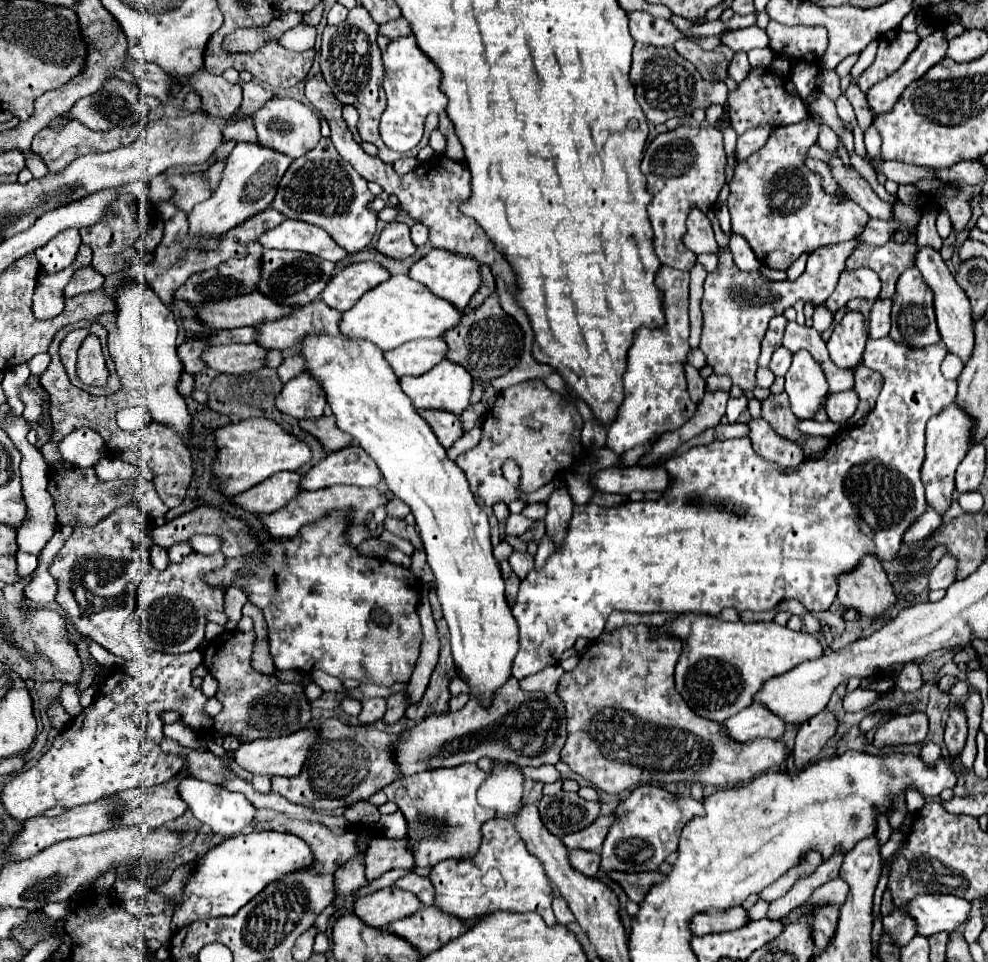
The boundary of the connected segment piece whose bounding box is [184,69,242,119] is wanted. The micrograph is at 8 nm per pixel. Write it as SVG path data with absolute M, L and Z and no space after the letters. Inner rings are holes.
M198 69L188 79L184 77L184 83L192 85L202 95L202 107L209 116L228 119L240 107L242 87L230 85L222 77L210 75L204 69Z

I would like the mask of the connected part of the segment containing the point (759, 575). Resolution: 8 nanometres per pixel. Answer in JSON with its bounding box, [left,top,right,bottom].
[512,337,958,679]

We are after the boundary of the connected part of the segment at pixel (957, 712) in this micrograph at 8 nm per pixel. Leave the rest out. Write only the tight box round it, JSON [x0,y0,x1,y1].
[944,705,968,759]

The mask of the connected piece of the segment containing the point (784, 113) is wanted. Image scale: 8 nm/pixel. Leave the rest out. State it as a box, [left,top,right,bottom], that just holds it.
[728,69,808,135]

